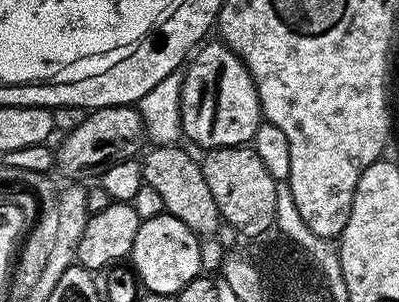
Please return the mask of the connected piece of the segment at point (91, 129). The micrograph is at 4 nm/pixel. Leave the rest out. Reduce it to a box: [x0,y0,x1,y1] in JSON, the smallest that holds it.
[54,105,145,174]

